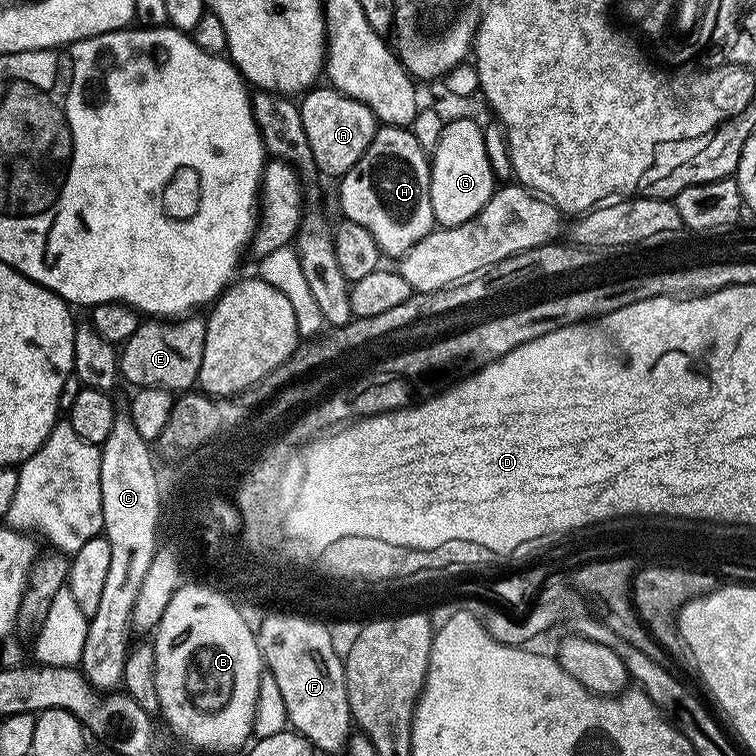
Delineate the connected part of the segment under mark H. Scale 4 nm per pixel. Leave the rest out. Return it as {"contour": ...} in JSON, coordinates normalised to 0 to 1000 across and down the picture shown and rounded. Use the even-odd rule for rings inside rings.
{"contour":[[[499,168],[484,204],[448,239],[454,284],[474,299],[484,299],[509,340],[534,339],[577,296],[569,272],[569,206],[545,173],[544,168]]]}

